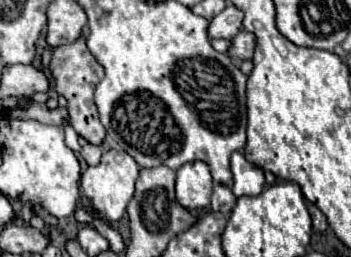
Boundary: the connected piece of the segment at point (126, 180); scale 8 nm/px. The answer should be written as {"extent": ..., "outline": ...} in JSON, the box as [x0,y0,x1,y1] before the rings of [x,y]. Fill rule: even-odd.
{"extent":[81,151,139,221],"outline":[[[107,151],[99,165],[87,167],[87,171],[81,175],[81,193],[91,201],[93,209],[101,215],[105,215],[107,221],[119,221],[127,209],[127,203],[133,197],[135,181],[139,177],[139,165],[129,157],[125,151]]]}

